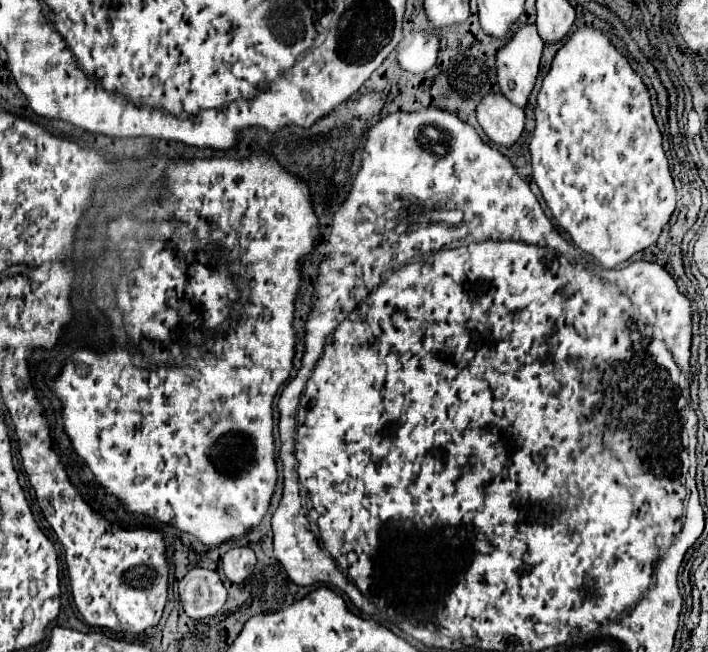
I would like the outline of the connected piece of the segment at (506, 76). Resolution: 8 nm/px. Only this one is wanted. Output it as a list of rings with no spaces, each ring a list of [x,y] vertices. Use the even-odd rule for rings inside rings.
[[[521,25],[517,29],[517,33],[497,51],[497,81],[499,81],[499,87],[501,87],[501,93],[511,101],[515,103],[517,107],[525,109],[527,105],[527,99],[533,91],[533,85],[535,85],[535,79],[537,79],[537,73],[539,73],[539,61],[541,61],[541,51],[543,51],[543,41],[541,37],[537,35],[537,29],[535,25]]]

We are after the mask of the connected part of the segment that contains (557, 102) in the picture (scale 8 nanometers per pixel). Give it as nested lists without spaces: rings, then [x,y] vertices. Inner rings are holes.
[[[581,27],[557,51],[557,55],[551,63],[551,69],[543,79],[543,87],[539,91],[539,97],[537,97],[535,121],[537,121],[537,125],[535,125],[535,131],[533,131],[533,139],[529,143],[531,161],[533,161],[533,179],[539,185],[541,193],[543,193],[543,199],[545,199],[547,207],[551,209],[555,221],[559,223],[559,227],[563,227],[569,233],[573,243],[579,249],[583,249],[585,253],[593,255],[597,261],[601,261],[601,265],[607,267],[607,269],[613,269],[615,265],[627,261],[637,251],[643,251],[651,243],[655,243],[663,225],[669,221],[669,217],[675,209],[675,185],[673,185],[673,179],[671,179],[671,173],[669,173],[667,157],[665,157],[663,147],[661,147],[661,133],[659,133],[659,127],[657,127],[657,123],[653,119],[653,113],[651,113],[651,99],[649,99],[647,87],[643,85],[641,77],[629,67],[627,59],[609,43],[609,39],[601,31],[597,31],[593,27]]]

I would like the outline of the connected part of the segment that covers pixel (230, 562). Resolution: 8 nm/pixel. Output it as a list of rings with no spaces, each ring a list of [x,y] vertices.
[[[233,547],[223,557],[223,571],[231,583],[243,583],[255,567],[255,553],[251,547]]]

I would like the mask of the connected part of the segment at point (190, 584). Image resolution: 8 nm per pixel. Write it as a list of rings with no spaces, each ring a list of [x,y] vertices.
[[[197,567],[179,581],[179,599],[191,619],[203,619],[225,605],[227,589],[215,571]]]

